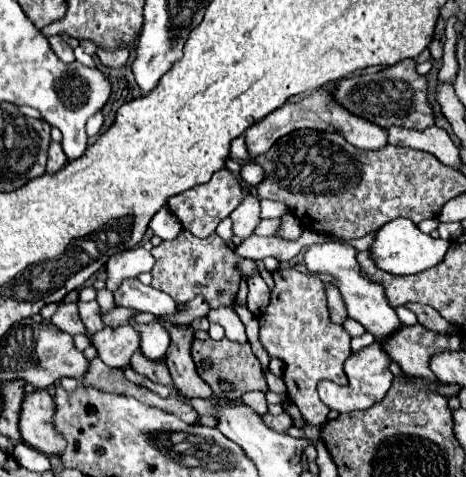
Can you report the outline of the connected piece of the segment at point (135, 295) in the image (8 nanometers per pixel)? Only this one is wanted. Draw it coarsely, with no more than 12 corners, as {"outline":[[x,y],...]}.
{"outline":[[138,278],[114,292],[118,306],[154,316],[174,316],[176,302]]}

